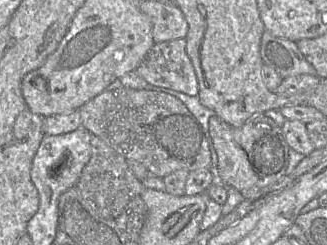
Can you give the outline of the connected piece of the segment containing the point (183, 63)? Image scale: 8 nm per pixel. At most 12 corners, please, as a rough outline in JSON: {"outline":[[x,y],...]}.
{"outline":[[185,38],[155,43],[136,72],[198,96]]}

